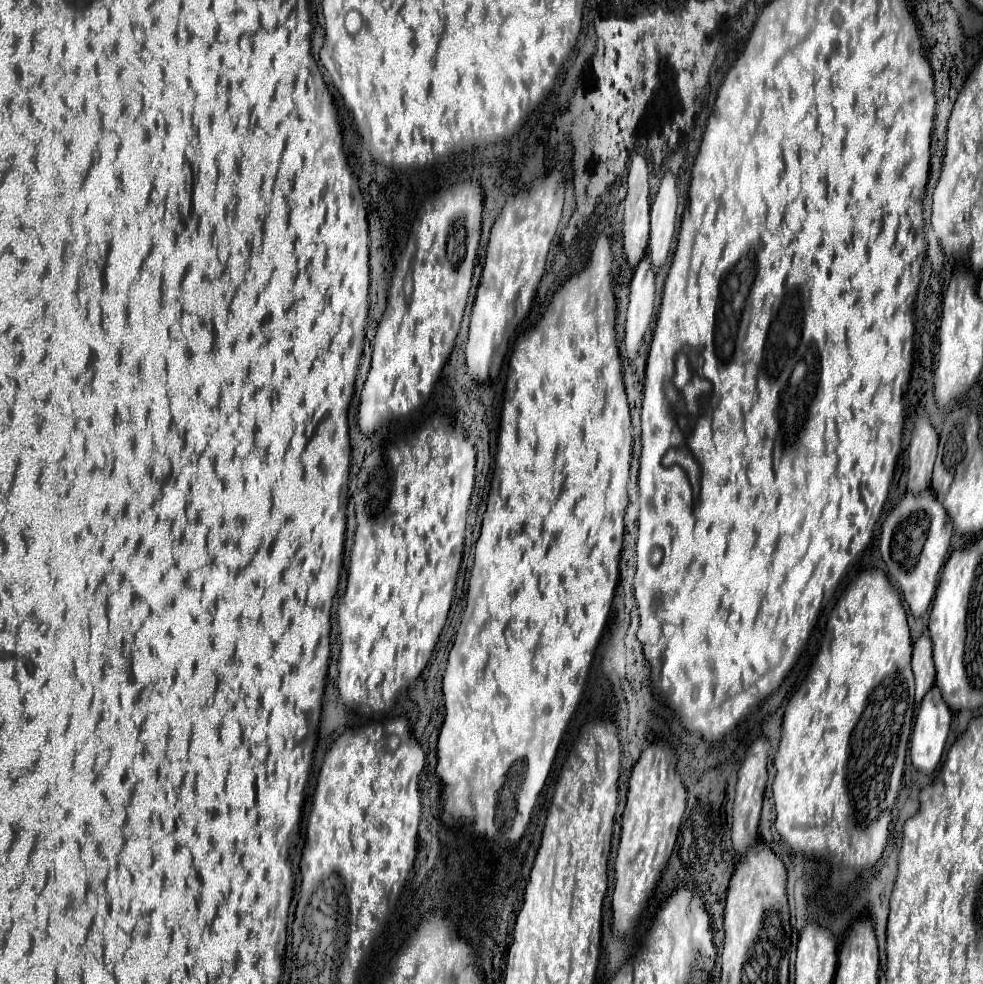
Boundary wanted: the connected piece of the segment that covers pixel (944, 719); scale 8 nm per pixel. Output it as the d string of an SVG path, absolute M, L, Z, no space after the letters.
M933 685L919 705L915 727L911 731L909 753L911 763L921 773L933 773L941 763L947 733L951 725L951 711L941 699L941 691Z

